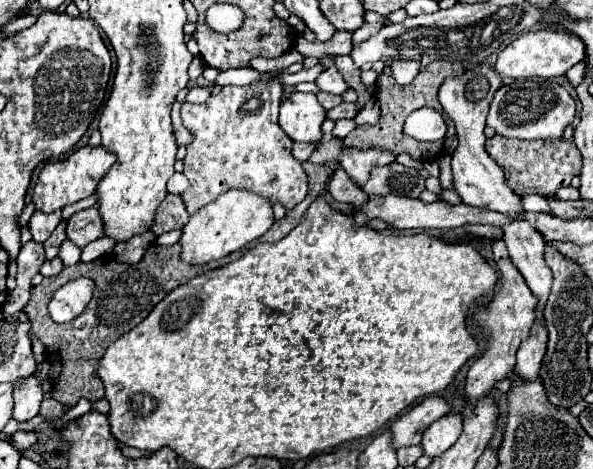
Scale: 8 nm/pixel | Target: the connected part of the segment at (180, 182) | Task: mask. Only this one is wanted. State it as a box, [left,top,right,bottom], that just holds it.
[167,174,189,194]

